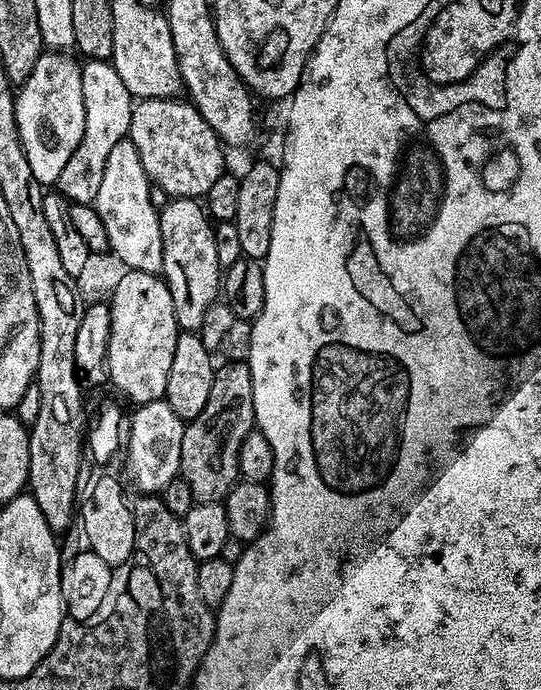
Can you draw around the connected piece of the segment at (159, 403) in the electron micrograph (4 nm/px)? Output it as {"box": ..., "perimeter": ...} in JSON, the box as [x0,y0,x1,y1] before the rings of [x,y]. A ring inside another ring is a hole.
{"box":[128,399,185,494],"perimeter":[[[165,399],[146,402],[131,413],[130,450],[128,466],[132,468],[132,484],[145,494],[159,493],[171,480],[180,476],[179,458],[181,457],[182,436],[185,421],[170,410]]]}

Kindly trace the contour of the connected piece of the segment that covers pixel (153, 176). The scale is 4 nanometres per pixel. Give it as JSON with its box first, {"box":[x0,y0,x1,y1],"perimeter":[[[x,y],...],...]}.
{"box":[127,99,225,198],"perimeter":[[[137,99],[132,105],[127,139],[134,142],[149,181],[160,185],[169,198],[207,197],[210,186],[225,175],[225,149],[214,130],[210,130],[206,118],[187,99]]]}

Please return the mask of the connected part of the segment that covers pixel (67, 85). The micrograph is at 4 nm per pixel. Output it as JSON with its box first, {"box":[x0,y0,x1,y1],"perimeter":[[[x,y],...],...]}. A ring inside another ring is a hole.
{"box":[15,50,86,186],"perimeter":[[[60,50],[41,52],[38,62],[34,62],[34,70],[30,70],[30,78],[26,78],[15,93],[16,126],[22,150],[26,152],[30,174],[34,174],[42,186],[57,183],[84,132],[86,110],[82,98],[81,65],[75,55],[68,55],[72,54]]]}

